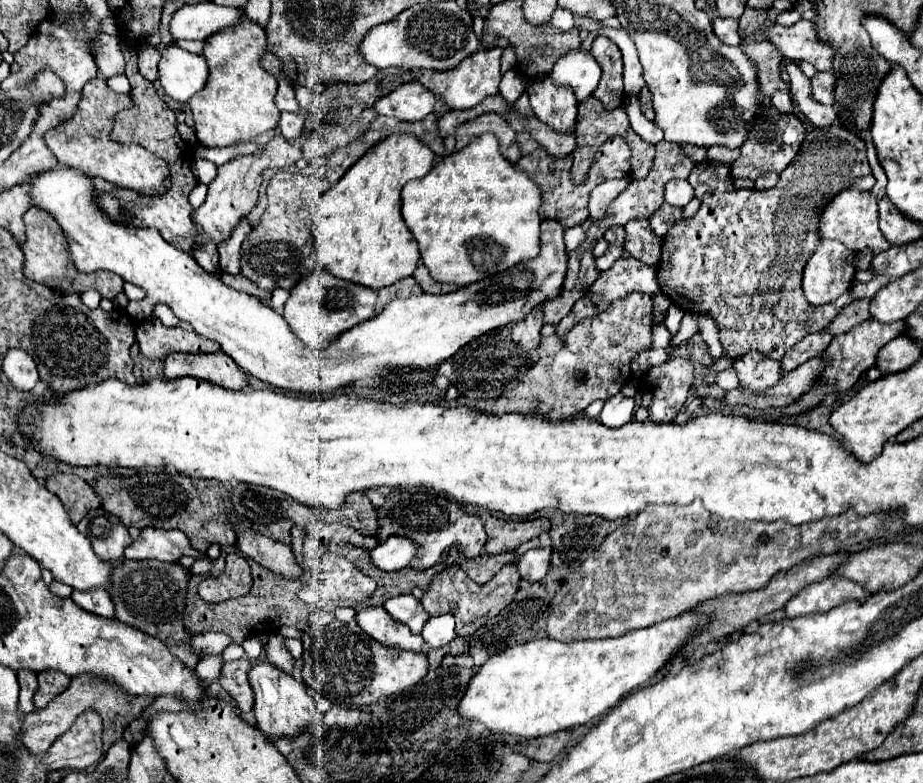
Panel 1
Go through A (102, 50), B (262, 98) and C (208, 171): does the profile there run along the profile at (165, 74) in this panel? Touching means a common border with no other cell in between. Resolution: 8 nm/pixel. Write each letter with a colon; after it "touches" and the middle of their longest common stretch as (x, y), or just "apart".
A: apart
B: touches (206, 79)
C: apart

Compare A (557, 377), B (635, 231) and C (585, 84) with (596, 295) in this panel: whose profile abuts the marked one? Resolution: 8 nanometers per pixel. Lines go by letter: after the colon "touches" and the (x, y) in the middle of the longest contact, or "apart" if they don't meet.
A: touches (602, 312)
B: touches (642, 261)
C: apart

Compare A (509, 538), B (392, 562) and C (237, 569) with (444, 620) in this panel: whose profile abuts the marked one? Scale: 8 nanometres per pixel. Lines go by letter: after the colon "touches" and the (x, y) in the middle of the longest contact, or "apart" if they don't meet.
A: apart
B: apart
C: apart

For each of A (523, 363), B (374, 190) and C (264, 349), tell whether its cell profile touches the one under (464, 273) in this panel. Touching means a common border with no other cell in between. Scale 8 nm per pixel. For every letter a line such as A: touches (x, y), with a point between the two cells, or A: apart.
A: apart
B: touches (401, 208)
C: touches (512, 265)

